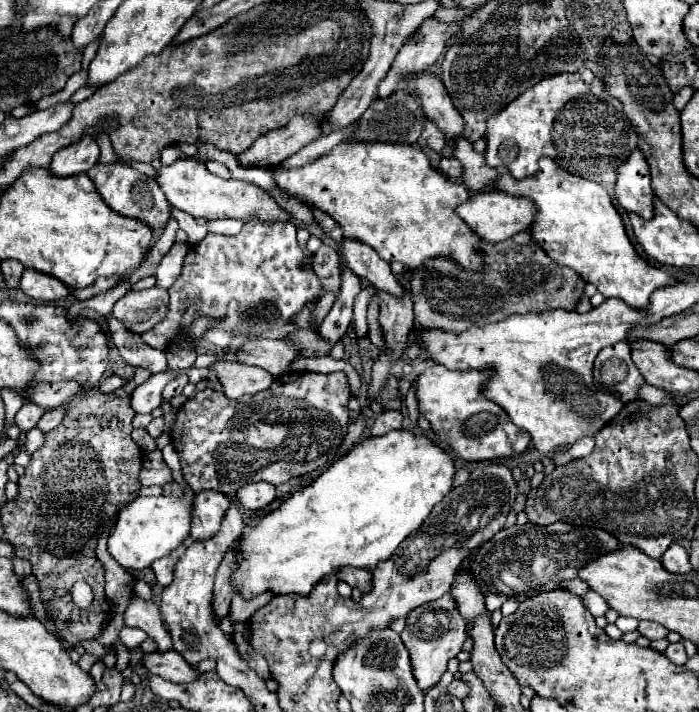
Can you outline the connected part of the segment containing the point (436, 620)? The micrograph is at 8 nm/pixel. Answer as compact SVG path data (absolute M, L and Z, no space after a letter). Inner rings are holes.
M444 594L436 602L424 604L414 608L408 618L406 618L406 628L400 634L404 646L410 652L410 662L412 662L412 674L418 682L418 688L430 688L440 680L440 676L446 672L446 664L450 658L454 658L460 650L464 640L468 638L466 622L456 614L456 606L452 606L452 598Z

